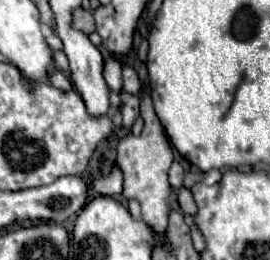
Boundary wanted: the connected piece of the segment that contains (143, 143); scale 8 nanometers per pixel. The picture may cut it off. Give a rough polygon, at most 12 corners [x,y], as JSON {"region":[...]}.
{"region":[[149,99],[145,129],[119,139],[123,195],[165,237],[173,151]]}

